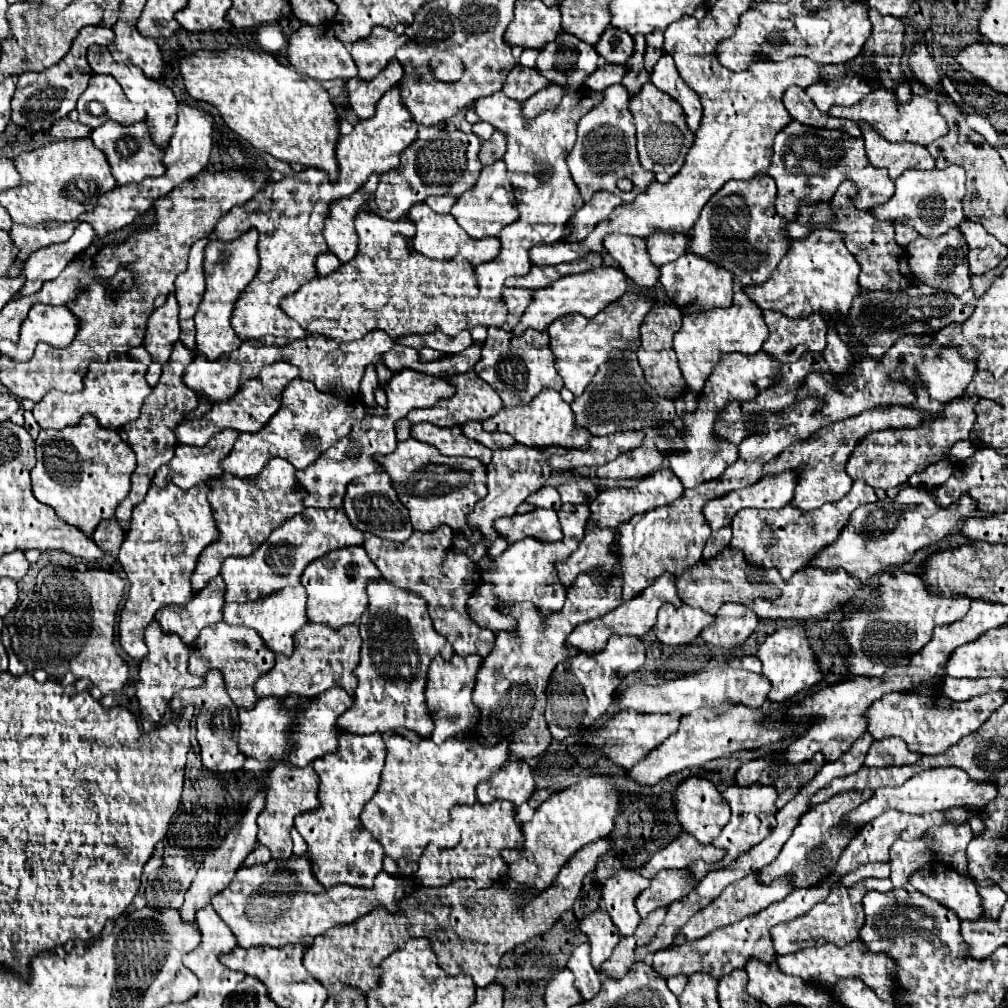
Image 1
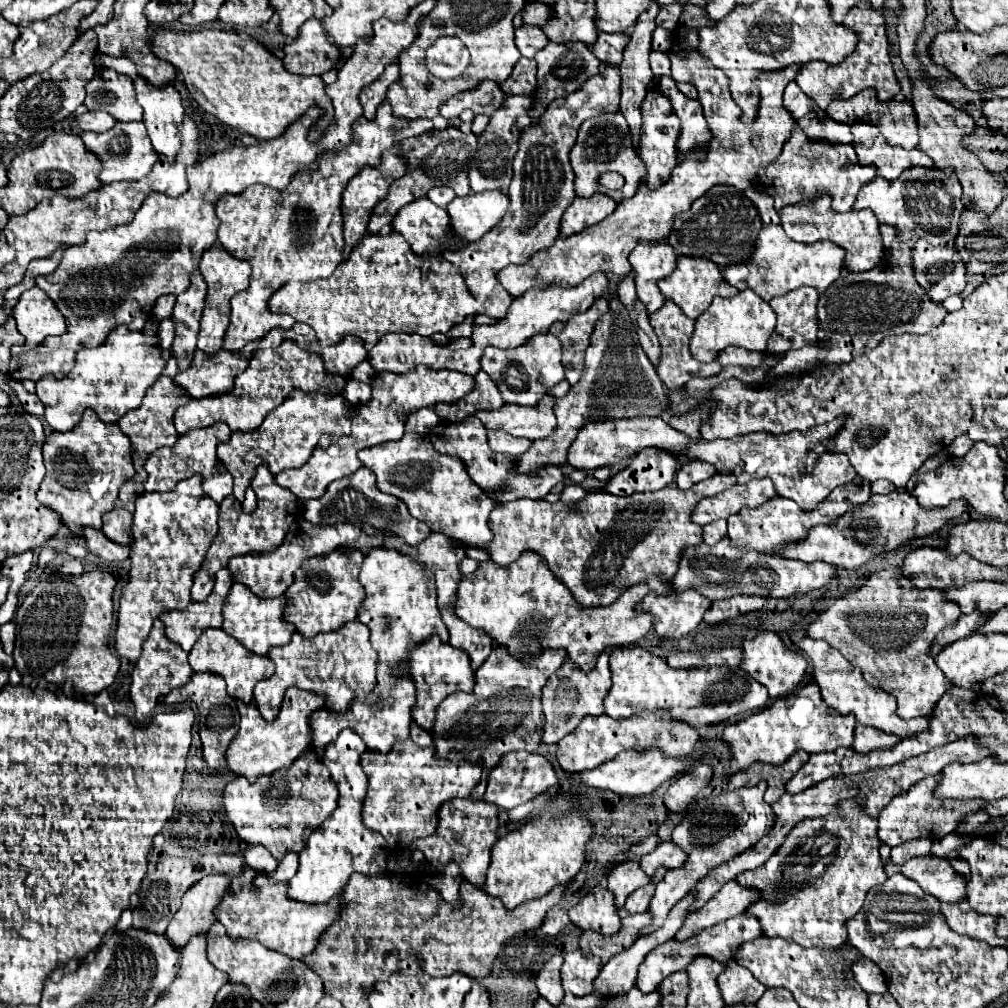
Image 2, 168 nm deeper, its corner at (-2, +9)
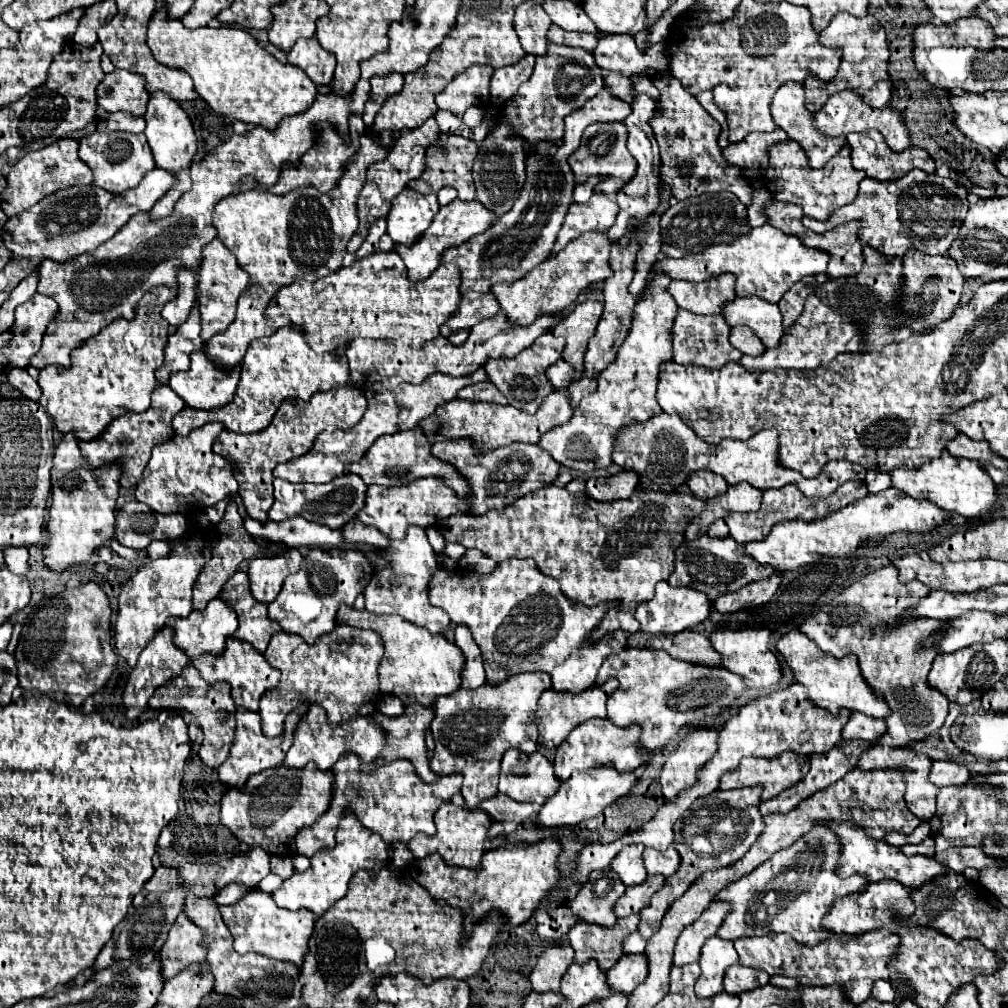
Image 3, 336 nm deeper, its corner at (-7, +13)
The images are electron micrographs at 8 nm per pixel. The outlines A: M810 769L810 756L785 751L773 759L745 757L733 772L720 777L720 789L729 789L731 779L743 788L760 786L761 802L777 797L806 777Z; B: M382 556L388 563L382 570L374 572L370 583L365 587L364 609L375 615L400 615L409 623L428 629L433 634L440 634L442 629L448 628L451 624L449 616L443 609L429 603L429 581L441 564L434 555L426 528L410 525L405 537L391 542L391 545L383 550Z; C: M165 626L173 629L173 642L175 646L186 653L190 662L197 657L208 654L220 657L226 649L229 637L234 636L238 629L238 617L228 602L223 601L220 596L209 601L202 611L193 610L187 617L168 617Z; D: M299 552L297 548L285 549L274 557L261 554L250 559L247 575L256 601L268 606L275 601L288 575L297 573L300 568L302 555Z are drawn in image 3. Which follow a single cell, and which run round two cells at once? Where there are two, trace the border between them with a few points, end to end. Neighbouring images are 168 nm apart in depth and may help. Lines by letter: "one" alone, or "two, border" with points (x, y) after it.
A: one
B: one
C: one
D: one

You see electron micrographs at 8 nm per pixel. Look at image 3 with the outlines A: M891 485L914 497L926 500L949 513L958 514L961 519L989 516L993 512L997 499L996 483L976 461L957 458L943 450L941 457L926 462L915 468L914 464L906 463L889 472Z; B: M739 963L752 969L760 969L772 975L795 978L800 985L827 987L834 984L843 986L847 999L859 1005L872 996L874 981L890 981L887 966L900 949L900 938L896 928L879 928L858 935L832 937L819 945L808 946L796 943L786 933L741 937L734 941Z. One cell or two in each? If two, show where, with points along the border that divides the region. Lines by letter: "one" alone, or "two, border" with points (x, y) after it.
A: one
B: one

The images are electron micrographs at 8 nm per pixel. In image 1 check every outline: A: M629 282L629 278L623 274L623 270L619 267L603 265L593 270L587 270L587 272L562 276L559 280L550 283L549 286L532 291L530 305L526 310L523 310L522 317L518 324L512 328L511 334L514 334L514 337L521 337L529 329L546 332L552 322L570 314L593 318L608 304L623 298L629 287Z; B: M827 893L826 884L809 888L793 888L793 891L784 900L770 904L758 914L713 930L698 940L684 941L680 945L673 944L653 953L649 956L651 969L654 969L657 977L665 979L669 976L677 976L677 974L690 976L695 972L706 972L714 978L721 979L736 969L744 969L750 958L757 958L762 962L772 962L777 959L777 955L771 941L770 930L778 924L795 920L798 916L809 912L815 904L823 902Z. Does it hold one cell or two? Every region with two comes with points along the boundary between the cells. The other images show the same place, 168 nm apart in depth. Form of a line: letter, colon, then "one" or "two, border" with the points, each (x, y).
A: one
B: one

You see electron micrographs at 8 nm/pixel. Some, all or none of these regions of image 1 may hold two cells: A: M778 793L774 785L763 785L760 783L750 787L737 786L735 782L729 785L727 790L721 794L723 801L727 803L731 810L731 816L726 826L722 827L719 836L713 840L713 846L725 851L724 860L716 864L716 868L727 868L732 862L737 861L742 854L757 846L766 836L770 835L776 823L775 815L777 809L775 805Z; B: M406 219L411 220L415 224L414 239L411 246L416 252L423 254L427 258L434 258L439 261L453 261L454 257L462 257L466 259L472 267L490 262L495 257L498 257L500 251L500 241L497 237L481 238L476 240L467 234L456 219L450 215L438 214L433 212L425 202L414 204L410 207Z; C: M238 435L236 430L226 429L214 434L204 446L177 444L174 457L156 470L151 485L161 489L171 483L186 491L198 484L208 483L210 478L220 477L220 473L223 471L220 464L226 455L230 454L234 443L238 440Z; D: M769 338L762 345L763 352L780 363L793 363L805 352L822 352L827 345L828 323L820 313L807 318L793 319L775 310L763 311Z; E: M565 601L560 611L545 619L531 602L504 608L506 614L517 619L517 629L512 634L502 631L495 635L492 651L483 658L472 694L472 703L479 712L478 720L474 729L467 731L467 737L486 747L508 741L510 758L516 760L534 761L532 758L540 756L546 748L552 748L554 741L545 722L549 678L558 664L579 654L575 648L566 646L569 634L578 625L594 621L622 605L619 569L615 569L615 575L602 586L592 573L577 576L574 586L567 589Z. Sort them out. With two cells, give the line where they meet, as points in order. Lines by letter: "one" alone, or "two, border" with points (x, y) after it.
A: one
B: one
C: one
D: one
E: one

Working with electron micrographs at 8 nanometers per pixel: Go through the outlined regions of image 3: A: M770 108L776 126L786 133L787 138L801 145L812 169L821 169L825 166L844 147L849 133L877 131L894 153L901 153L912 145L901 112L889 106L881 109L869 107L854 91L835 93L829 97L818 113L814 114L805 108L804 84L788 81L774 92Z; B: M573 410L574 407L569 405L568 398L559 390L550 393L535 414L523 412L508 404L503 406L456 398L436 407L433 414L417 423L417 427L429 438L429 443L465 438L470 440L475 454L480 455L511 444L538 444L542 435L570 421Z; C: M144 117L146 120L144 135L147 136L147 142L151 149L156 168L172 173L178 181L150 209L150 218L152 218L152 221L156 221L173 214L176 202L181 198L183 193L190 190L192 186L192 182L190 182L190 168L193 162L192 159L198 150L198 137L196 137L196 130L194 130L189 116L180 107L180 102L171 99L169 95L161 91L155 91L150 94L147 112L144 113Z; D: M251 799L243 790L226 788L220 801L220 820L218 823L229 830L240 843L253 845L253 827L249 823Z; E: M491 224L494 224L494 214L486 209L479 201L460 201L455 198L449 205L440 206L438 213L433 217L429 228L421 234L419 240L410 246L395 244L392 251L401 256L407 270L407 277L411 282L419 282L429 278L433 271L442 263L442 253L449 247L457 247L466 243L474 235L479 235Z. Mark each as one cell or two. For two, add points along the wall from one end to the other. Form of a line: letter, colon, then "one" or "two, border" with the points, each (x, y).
A: two, border (813, 113), (813, 124), (826, 136), (845, 136)
B: one
C: one
D: one
E: one

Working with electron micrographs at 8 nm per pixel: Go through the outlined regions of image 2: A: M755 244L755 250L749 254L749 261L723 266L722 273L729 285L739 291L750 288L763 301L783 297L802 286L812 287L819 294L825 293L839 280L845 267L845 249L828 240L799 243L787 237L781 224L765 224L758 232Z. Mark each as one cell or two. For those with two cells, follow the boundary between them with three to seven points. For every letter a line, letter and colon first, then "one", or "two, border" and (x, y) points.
A: one

